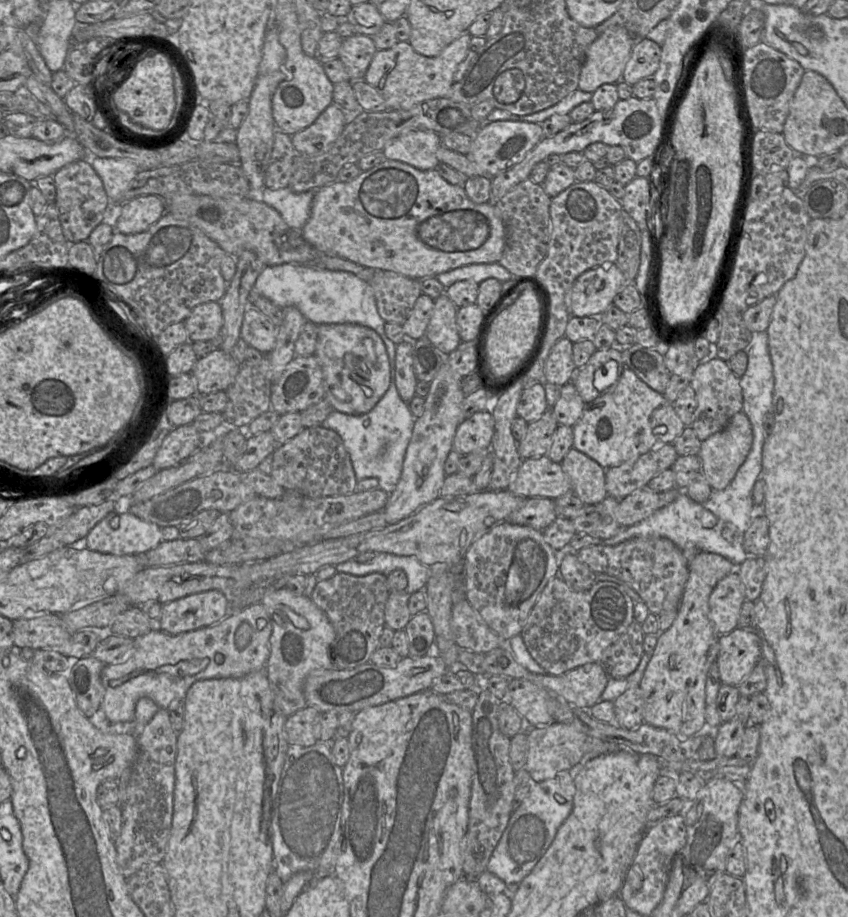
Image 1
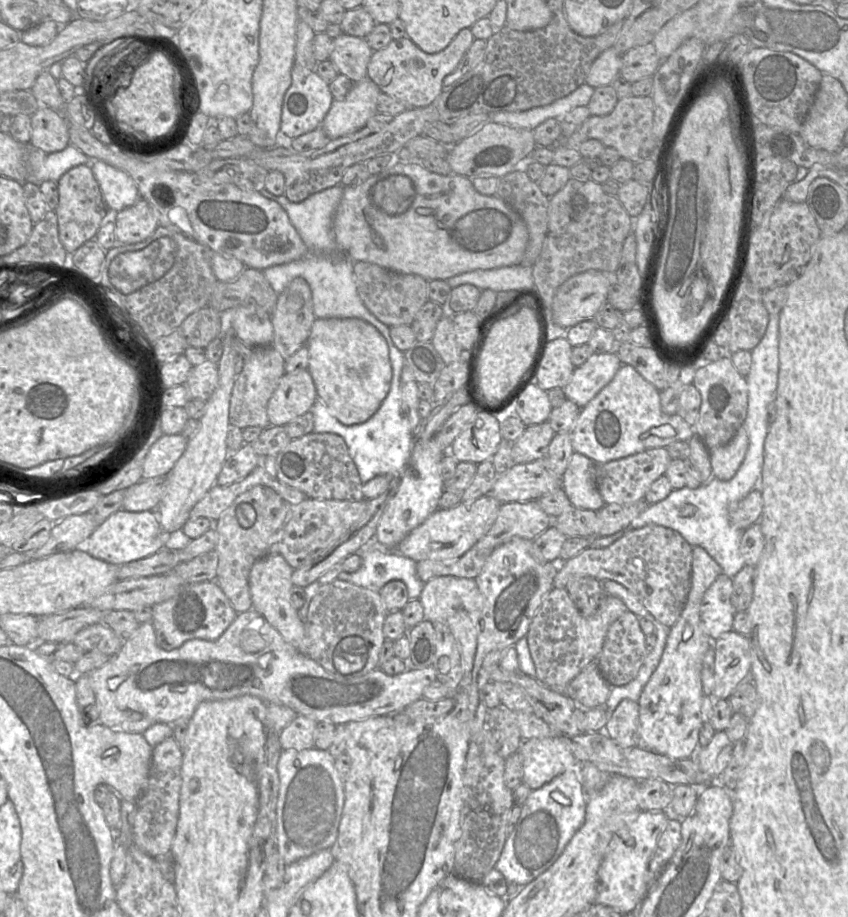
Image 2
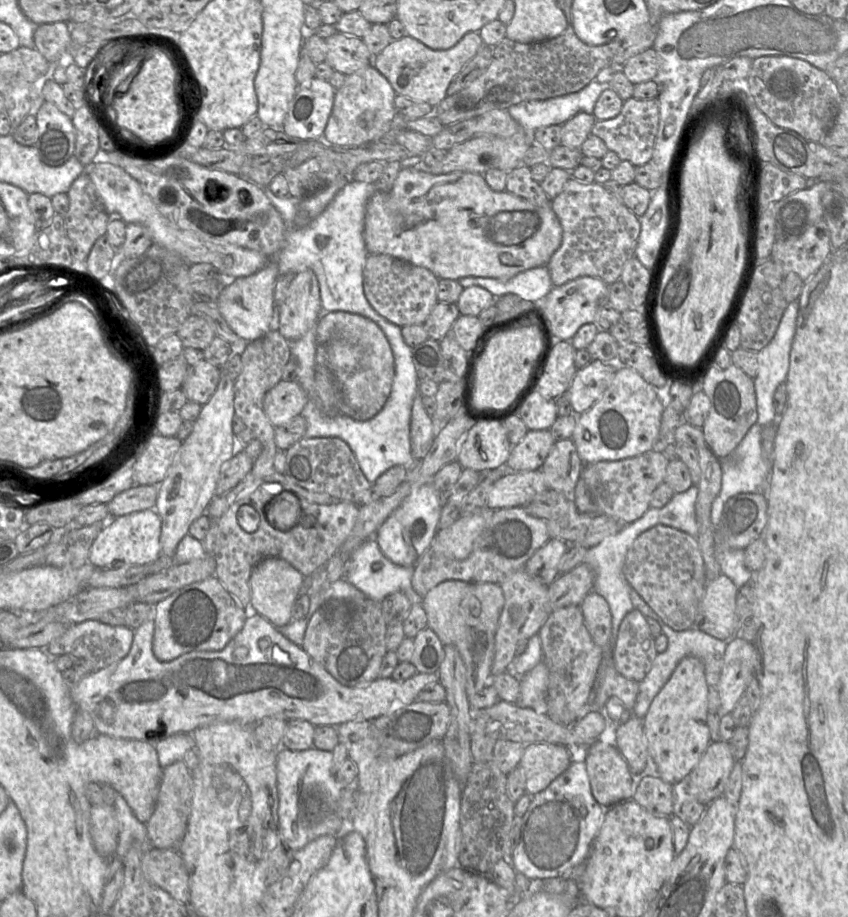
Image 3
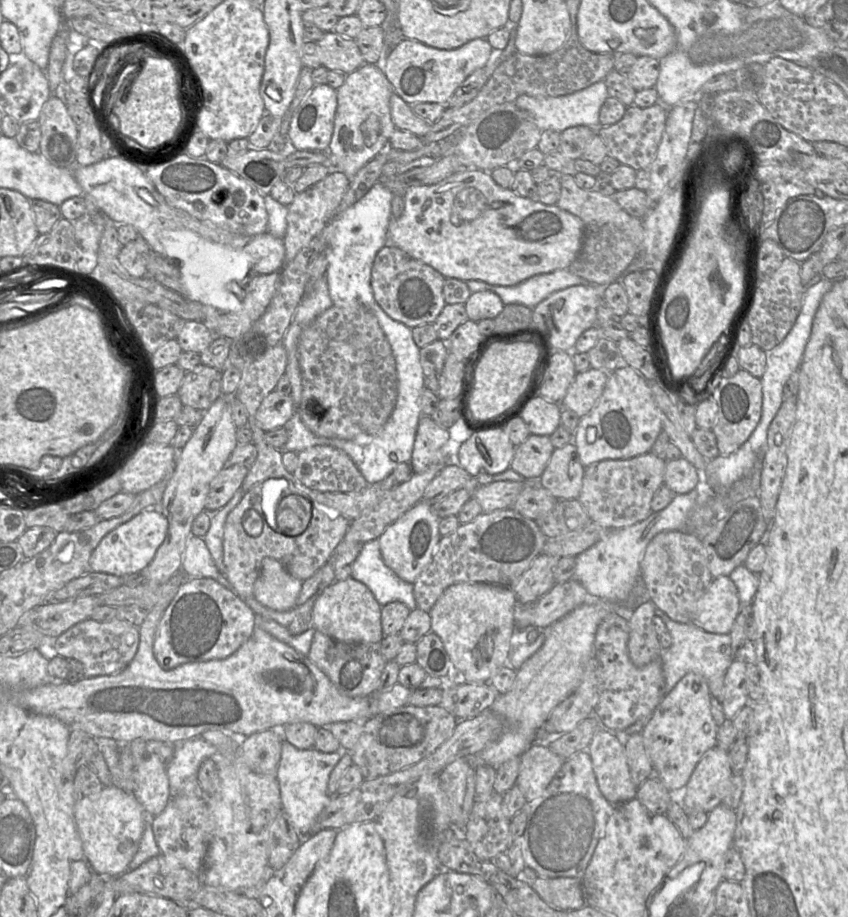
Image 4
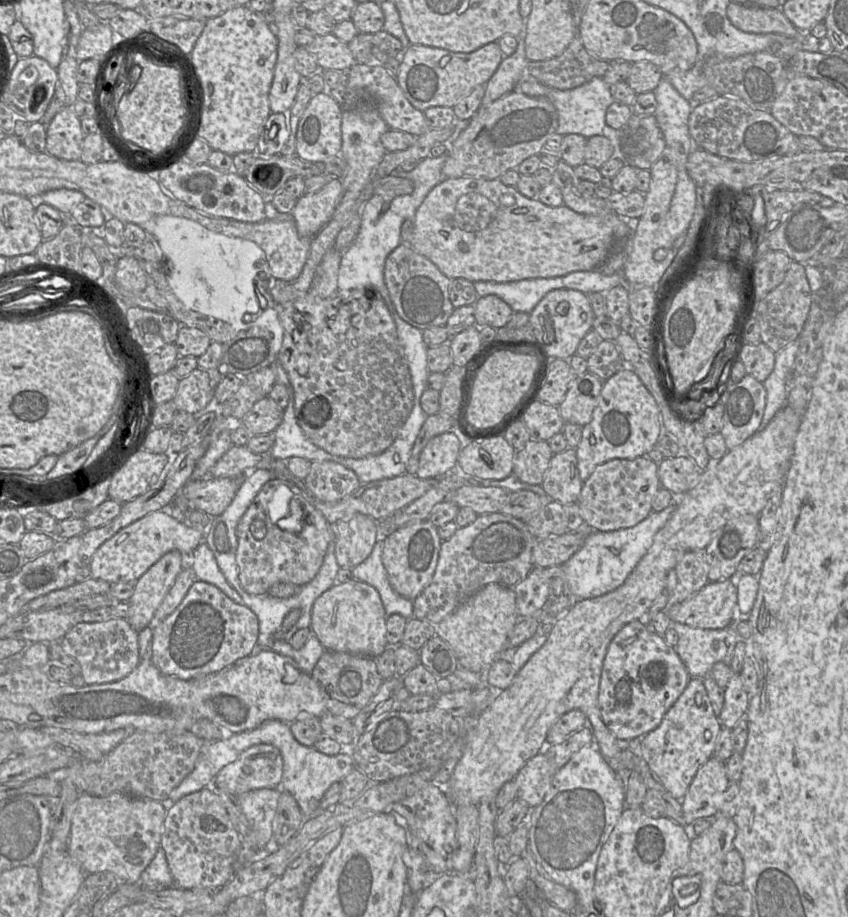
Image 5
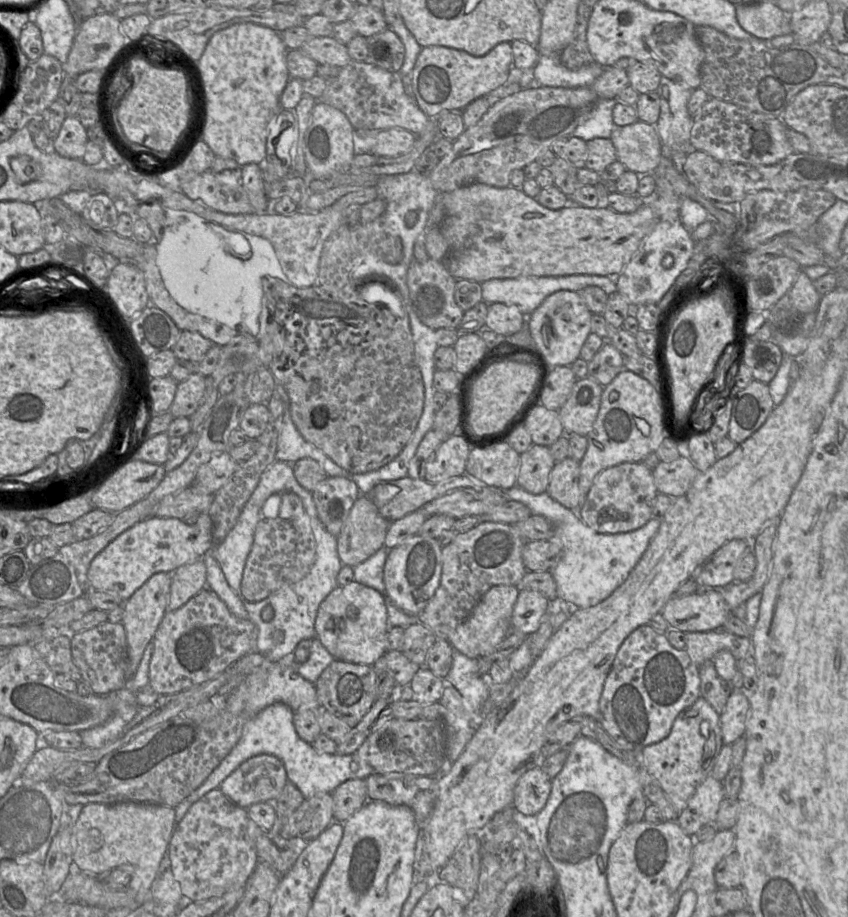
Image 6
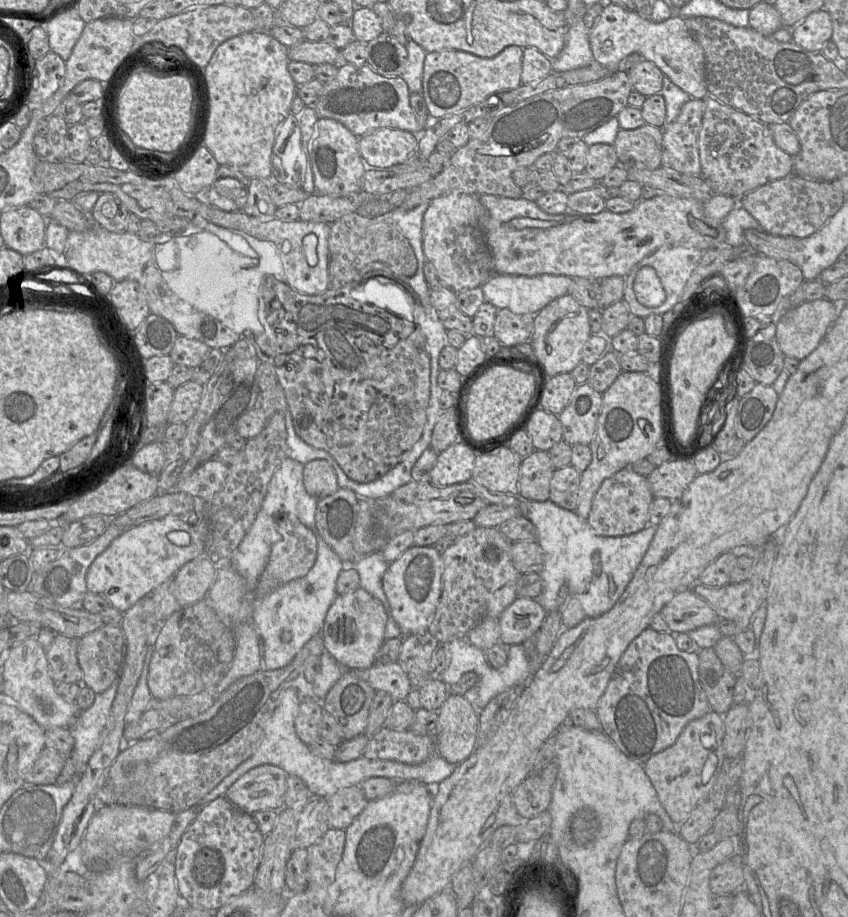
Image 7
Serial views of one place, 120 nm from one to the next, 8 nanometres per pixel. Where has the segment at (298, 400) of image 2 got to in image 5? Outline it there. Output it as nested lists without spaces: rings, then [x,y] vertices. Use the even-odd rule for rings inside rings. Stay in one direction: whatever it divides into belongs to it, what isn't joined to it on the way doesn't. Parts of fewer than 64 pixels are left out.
[[[266,396],[254,404],[240,423],[255,436],[271,434],[281,424],[283,415],[284,409]]]

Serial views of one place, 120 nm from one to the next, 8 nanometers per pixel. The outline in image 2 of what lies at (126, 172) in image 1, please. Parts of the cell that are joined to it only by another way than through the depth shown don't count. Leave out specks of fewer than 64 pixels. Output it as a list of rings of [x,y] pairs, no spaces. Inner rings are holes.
[[[91,160],[90,167],[108,208],[118,212],[140,199],[136,183],[126,172],[100,160]]]

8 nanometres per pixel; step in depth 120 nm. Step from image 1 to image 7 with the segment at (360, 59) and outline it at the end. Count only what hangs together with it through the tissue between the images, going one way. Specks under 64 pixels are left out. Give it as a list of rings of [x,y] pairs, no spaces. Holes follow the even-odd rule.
[[[306,39],[288,48],[288,58],[292,61],[306,62],[311,65],[329,63],[338,68],[346,63],[342,58],[341,50],[329,41],[314,42]]]

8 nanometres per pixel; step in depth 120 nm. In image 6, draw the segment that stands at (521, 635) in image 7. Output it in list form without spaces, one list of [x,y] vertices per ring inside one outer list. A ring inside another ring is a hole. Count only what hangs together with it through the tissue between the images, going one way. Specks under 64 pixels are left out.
[[[520,590],[513,608],[511,631],[525,636],[535,633],[549,609],[550,601],[543,594],[533,590]]]

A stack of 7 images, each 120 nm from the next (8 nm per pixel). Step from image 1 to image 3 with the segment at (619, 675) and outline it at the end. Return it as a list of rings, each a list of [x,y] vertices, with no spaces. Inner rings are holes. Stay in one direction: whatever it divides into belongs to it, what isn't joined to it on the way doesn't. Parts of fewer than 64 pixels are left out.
[[[633,609],[618,629],[612,652],[616,670],[627,679],[640,682],[648,674],[657,654],[646,616]]]

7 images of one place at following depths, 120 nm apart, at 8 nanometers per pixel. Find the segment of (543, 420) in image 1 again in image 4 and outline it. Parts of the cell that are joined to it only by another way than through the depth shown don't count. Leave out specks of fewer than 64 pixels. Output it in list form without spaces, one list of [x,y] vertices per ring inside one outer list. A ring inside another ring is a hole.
[[[530,434],[515,448],[510,468],[523,476],[525,481],[538,481],[554,449],[549,436]]]

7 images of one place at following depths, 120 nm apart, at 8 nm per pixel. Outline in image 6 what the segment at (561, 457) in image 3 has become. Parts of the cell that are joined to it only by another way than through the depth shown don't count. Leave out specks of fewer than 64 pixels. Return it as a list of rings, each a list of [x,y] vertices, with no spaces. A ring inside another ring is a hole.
[[[567,457],[555,463],[546,492],[565,508],[577,511],[586,498],[579,480],[580,462]]]

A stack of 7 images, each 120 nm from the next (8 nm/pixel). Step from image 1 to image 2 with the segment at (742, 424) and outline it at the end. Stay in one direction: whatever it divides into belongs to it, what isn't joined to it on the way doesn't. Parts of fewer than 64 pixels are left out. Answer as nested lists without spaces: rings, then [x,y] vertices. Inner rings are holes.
[[[742,425],[728,444],[709,449],[713,478],[721,481],[732,479],[740,468],[748,448],[748,435]]]

